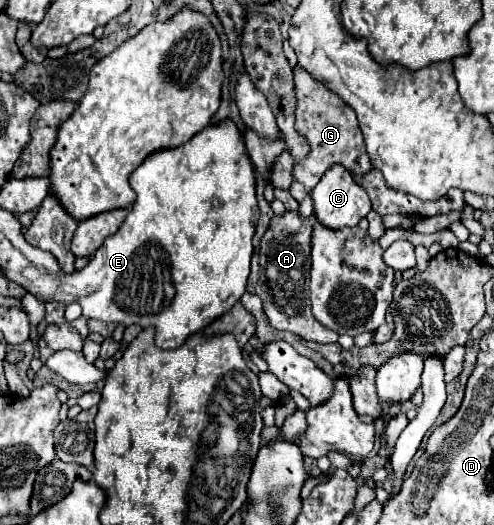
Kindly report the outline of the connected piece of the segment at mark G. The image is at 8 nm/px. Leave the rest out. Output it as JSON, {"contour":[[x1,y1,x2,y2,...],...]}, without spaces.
{"contour":[[300,65,294,67,294,81,296,81,296,97,298,97,296,129,308,139,312,147,310,157,302,161,302,165,294,165,294,179,304,183,304,187,312,191,314,185,324,175,324,171,334,163,344,165,354,177,364,177,372,169,372,165,366,145,362,141,362,131,354,109,340,95,336,95,332,89,328,89,320,79,312,77]]}

